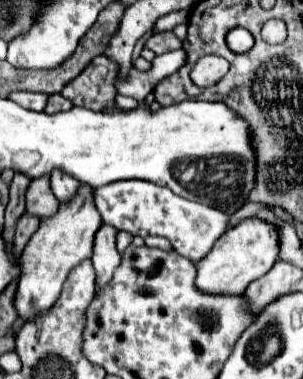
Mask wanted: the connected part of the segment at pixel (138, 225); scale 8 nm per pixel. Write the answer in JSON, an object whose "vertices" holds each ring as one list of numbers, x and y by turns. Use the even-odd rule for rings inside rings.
{"vertices":[[120,180,110,186,100,186,94,190,94,204,102,216,104,224,114,226,116,230,126,230,132,236,162,236,168,238,184,258,192,262,204,258,212,244,222,236,228,226,228,214,198,202,190,202,186,198,176,196,172,190,164,186,154,186,154,182,146,180]]}

